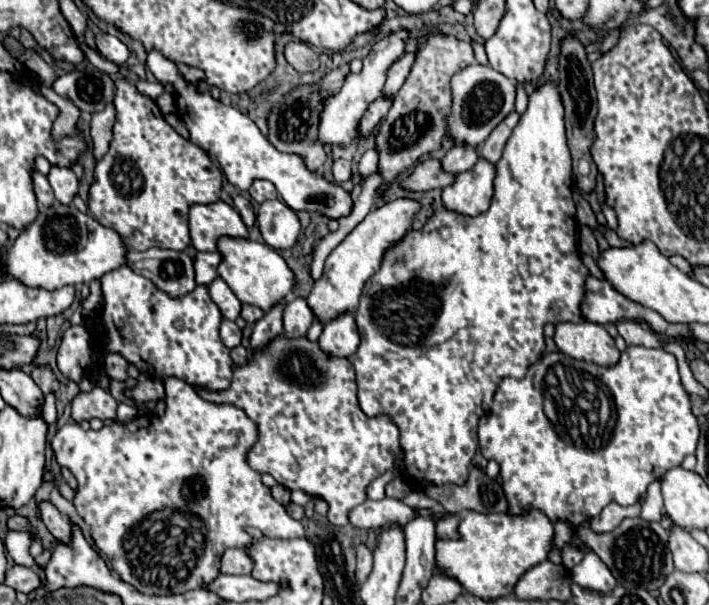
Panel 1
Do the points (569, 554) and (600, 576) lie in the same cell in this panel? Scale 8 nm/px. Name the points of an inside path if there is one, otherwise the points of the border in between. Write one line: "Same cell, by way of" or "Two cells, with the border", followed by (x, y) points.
Two cells, with the border (571, 571), (573, 568), (575, 568), (575, 566), (577, 566), (577, 564), (579, 564), (579, 562), (581, 562), (583, 556), (586, 554), (586, 551)

